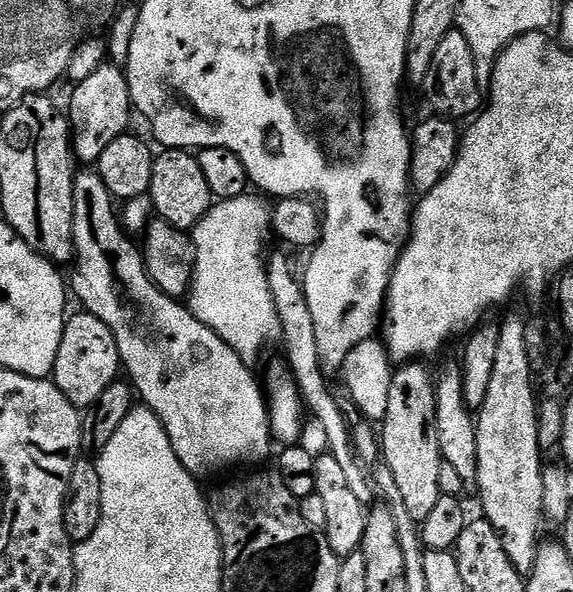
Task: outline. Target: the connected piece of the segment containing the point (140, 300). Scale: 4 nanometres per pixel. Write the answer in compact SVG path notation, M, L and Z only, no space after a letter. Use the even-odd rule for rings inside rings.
M82 168L75 173L74 176L74 195L72 196L72 212L74 213L74 258L76 261L74 266L74 282L72 278L72 290L78 293L78 298L83 302L85 309L91 314L95 314L100 320L104 320L104 324L108 324L108 328L116 336L116 344L118 351L122 357L122 366L130 375L129 381L132 383L133 389L136 391L137 397L141 399L147 410L150 410L160 421L162 426L168 432L168 440L172 444L172 448L176 452L176 456L180 460L180 464L184 464L184 468L189 474L195 476L203 476L202 474L218 474L221 470L226 470L229 466L234 466L237 462L258 462L270 450L270 442L272 443L272 435L270 432L270 412L268 409L267 399L264 397L264 390L258 387L258 382L254 379L251 367L244 361L241 356L236 353L231 346L224 340L220 340L220 336L216 336L216 332L212 332L201 322L196 320L196 316L191 314L189 309L179 299L170 298L164 292L160 292L160 288L148 276L146 271L146 259L142 257L142 251L137 245L130 243L131 235L123 228L120 223L119 213L116 211L116 199L113 194L108 192L108 188L104 184L104 180L90 168Z

